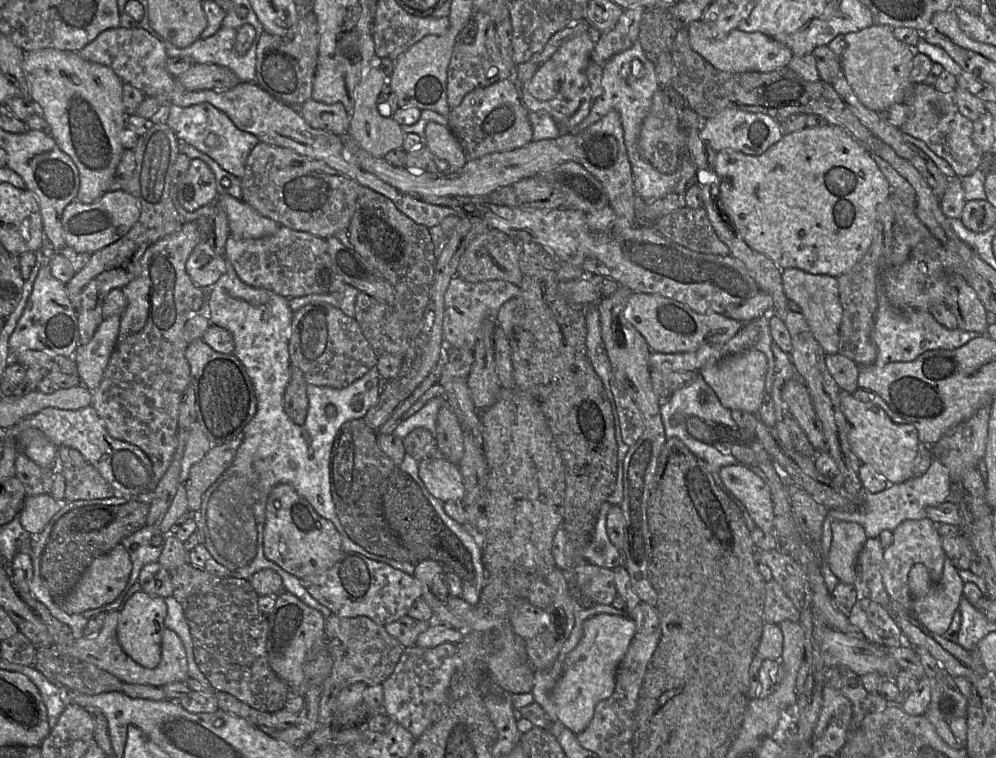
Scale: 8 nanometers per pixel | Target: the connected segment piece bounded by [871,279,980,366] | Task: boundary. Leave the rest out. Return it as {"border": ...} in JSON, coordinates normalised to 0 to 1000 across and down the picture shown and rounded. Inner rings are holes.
{"border":[[[885,368],[881,379],[881,392],[882,406],[874,438],[876,449],[881,459],[881,472],[878,480],[880,483],[893,478],[914,478],[933,462],[963,459],[984,442],[963,433],[952,434],[945,429],[933,409],[900,406],[892,396]]]}

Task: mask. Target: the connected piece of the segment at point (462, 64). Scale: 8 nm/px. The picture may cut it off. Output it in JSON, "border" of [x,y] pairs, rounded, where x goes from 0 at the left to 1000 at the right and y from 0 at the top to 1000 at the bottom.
{"border":[[[477,15],[474,25],[479,34],[479,45],[473,57],[458,55],[449,90],[449,135],[455,142],[460,140],[468,124],[477,116],[489,115],[500,107],[516,100],[516,92],[506,80],[498,55],[497,32],[493,24]]]}

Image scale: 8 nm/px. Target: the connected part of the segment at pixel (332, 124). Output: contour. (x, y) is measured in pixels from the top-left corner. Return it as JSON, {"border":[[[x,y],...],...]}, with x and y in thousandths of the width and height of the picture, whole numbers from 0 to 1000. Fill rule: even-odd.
{"border":[[[312,129],[301,140],[301,150],[314,169],[327,172],[342,181],[349,178],[350,150],[341,135],[327,137]]]}

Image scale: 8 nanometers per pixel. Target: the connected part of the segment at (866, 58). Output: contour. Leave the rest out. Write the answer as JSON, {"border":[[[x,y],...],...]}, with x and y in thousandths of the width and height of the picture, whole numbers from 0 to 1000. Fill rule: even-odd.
{"border":[[[877,32],[860,42],[847,46],[849,63],[843,74],[845,95],[863,135],[886,149],[897,137],[910,136],[915,123],[914,92],[921,70],[917,62],[902,53],[897,37]]]}

